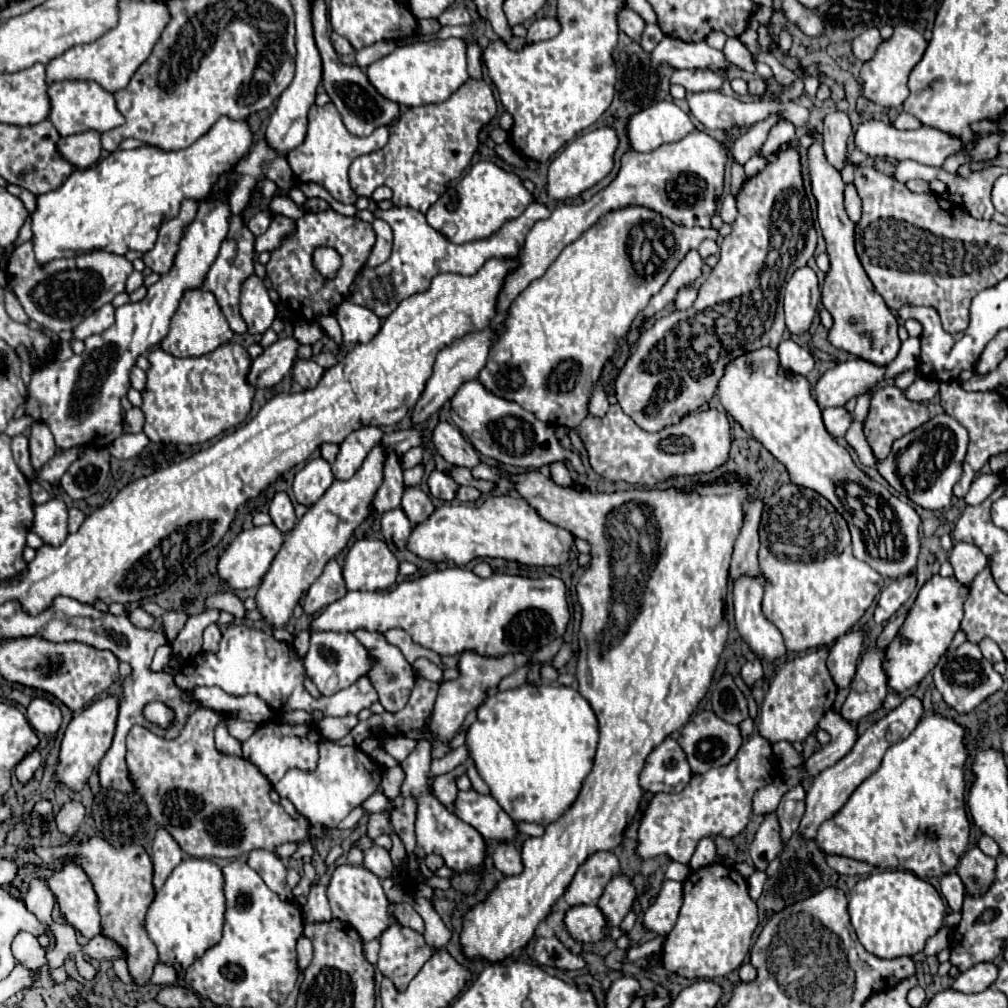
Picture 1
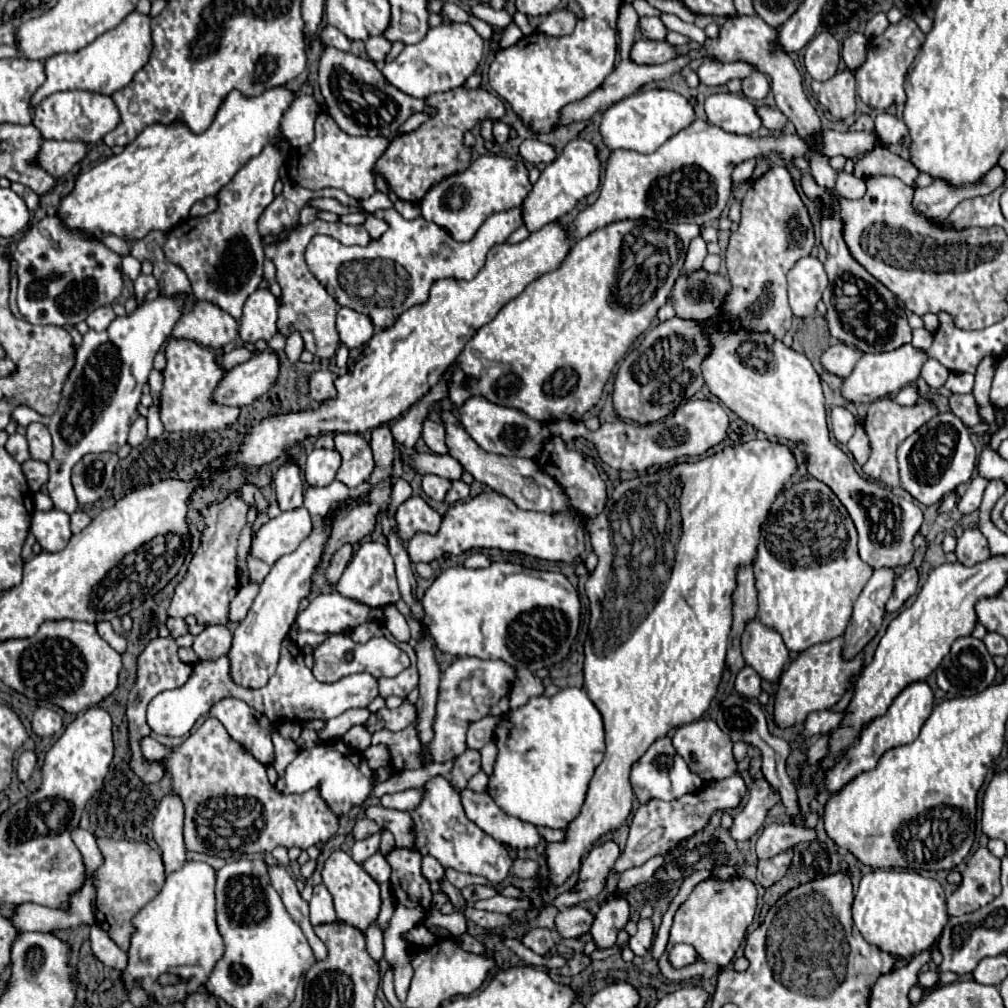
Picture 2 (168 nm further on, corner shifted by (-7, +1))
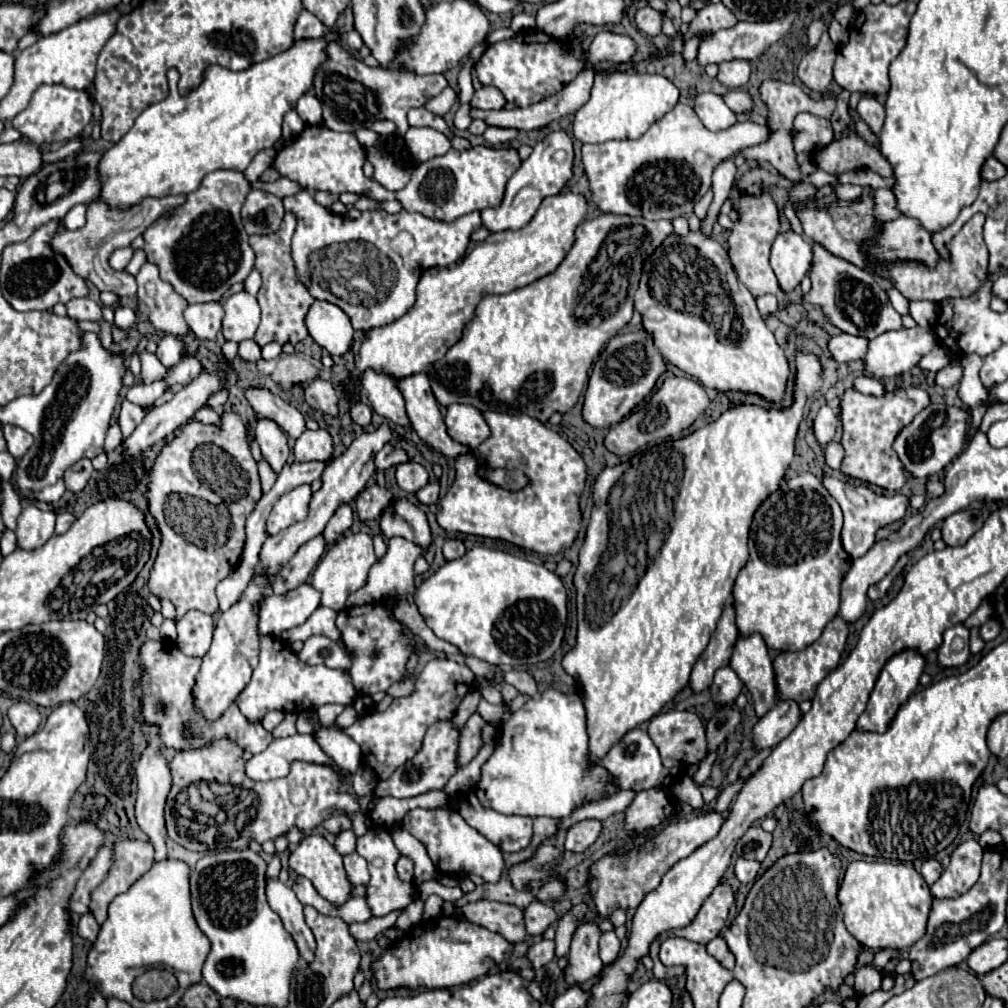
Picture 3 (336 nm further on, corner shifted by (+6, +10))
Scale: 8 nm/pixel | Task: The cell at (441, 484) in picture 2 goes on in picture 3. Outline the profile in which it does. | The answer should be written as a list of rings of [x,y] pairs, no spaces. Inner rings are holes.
[[[406,462],[396,468],[396,480],[398,486],[406,492],[418,492],[428,484],[428,472],[424,466],[416,462]]]

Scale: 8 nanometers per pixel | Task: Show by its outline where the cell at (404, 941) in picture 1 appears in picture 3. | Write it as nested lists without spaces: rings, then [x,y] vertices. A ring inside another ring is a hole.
[[[370,828],[366,836],[358,838],[358,846],[356,852],[360,856],[364,856],[368,860],[368,868],[370,868],[370,884],[368,884],[368,904],[374,916],[386,916],[394,910],[404,910],[416,896],[416,888],[412,882],[402,882],[396,874],[396,862],[400,858],[398,848],[392,844],[390,832],[386,828]]]

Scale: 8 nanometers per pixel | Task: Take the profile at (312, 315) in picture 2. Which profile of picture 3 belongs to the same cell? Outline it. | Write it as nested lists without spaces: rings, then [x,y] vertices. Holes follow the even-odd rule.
[[[286,212],[278,232],[250,238],[250,246],[256,252],[256,268],[262,274],[262,288],[258,292],[258,304],[262,308],[262,322],[254,336],[254,340],[260,346],[266,346],[268,342],[298,344],[300,340],[310,336],[306,328],[306,314],[316,300],[304,288],[304,284],[300,284],[296,276],[296,266],[290,254],[290,238],[294,234],[294,228],[296,228],[296,216],[292,212]]]

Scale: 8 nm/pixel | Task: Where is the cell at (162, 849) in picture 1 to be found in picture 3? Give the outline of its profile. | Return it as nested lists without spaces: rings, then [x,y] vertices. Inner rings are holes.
[[[140,722],[142,732],[150,738],[150,746],[146,748],[146,752],[142,754],[138,766],[136,766],[136,778],[138,778],[138,798],[136,798],[136,822],[142,828],[142,832],[150,838],[150,842],[154,844],[156,850],[156,860],[164,860],[166,858],[166,826],[164,826],[164,806],[166,806],[166,798],[170,792],[170,768],[168,762],[162,758],[160,754],[160,740],[156,736],[156,726],[150,724],[142,724]]]

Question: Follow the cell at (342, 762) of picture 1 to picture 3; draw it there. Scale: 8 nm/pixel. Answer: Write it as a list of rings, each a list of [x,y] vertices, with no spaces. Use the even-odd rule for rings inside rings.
[[[294,734],[288,738],[274,738],[272,744],[252,756],[246,762],[246,774],[252,780],[272,780],[272,778],[284,778],[290,772],[290,766],[294,760],[302,760],[302,762],[318,762],[324,766],[330,766],[332,770],[340,772],[344,778],[350,776],[348,770],[340,768],[330,756],[324,754],[324,750],[320,748],[320,744],[316,742],[316,738],[312,734],[302,736],[302,734]]]

